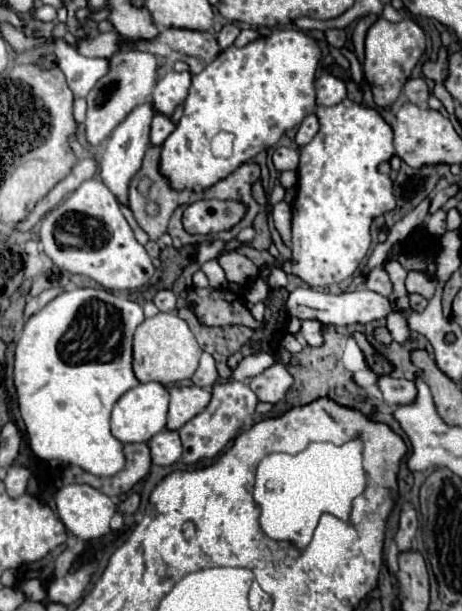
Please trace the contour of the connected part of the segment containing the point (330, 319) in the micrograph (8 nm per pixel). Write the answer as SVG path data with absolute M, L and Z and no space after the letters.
M296 287L285 307L292 317L298 319L316 319L326 327L344 327L344 325L352 325L352 323L370 323L376 319L386 317L392 309L390 309L390 301L370 289L356 289L352 293L342 293L342 295L328 295L328 293L320 293L314 289L304 289L304 287Z

